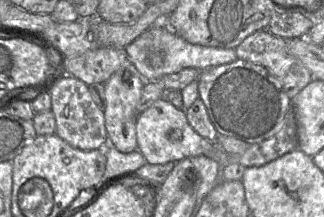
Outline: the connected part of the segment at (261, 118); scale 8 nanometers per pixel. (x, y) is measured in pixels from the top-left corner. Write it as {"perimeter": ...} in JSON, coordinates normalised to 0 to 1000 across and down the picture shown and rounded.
{"perimeter":[[[762,276],[623,323],[611,359],[614,452],[633,479],[670,622],[719,631],[775,668],[802,659],[858,608],[898,456],[867,378],[818,309]]]}

